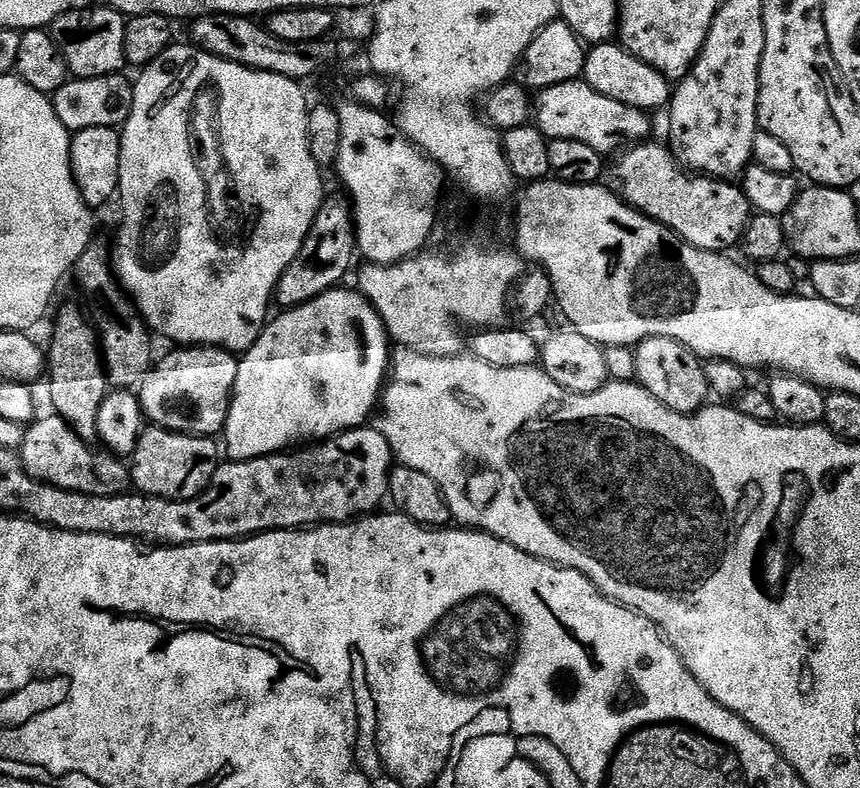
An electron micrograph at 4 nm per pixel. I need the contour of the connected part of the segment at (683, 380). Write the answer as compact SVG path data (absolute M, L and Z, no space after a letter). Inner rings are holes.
M650 338L637 344L634 351L636 377L640 387L658 398L662 406L683 416L690 416L709 403L710 389L704 373L704 364L701 357L694 355L686 346L670 338Z

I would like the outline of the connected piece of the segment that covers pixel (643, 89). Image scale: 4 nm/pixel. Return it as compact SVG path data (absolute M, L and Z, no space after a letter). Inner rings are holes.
M616 42L597 44L587 49L582 79L598 94L606 94L606 98L614 98L614 102L622 102L649 114L656 114L659 108L660 111L667 109L673 94L670 82L660 72L631 56Z

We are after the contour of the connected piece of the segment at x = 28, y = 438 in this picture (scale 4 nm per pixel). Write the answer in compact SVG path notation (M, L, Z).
M49 414L27 427L18 455L24 469L35 480L62 490L81 492L91 496L119 496L130 488L130 468L123 459L107 451L91 452L89 445L78 438L75 430L61 416Z

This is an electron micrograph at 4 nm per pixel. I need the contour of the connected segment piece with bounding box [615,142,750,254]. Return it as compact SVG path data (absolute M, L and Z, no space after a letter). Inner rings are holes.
M637 143L619 157L615 187L624 203L704 252L724 254L729 251L727 248L735 244L737 247L750 219L750 205L743 187L735 188L735 183L711 176L689 174L676 163L665 145L663 148L652 143Z

